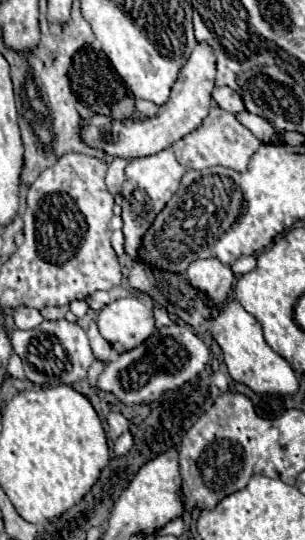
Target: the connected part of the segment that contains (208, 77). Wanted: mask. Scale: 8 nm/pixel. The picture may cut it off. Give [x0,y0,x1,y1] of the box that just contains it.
[80,43,216,159]

